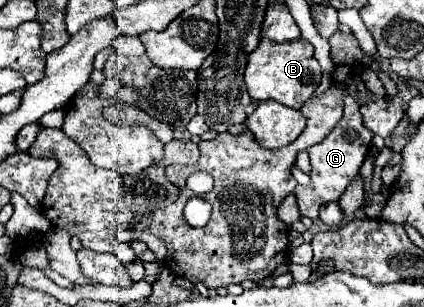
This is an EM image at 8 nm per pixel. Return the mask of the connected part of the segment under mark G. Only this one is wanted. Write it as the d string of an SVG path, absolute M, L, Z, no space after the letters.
M345 97L343 99L343 117L337 123L337 127L315 147L309 149L309 157L311 157L311 183L307 187L297 187L295 189L295 197L297 197L297 205L303 217L309 219L317 219L317 211L321 205L337 201L341 197L341 193L345 191L345 187L359 175L359 169L367 157L367 151L371 147L373 141L373 133L363 125L363 117L359 113L359 103L353 97Z

